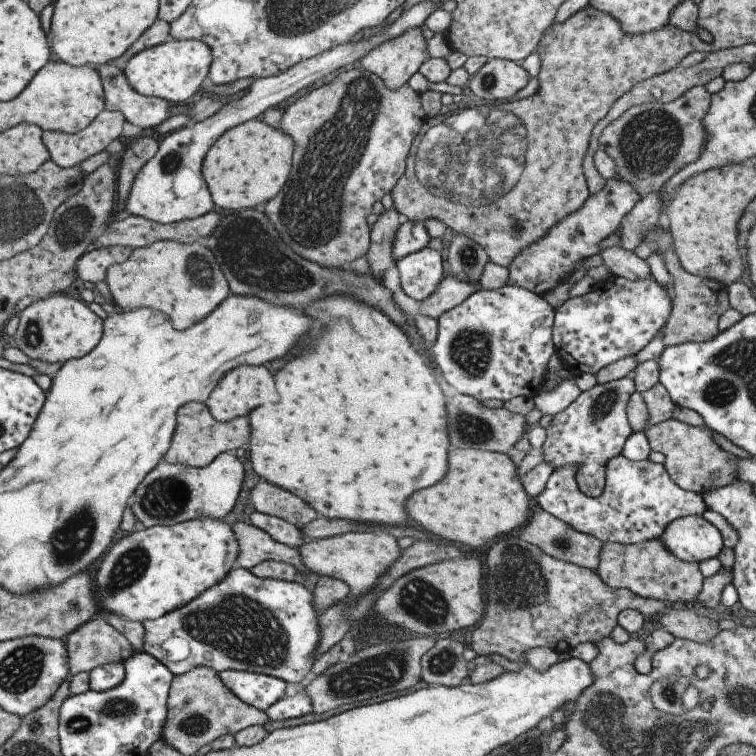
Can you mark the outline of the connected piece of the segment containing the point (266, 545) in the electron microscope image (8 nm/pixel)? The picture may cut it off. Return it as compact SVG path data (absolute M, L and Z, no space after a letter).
M245 519L230 524L238 551L234 564L249 570L261 561L281 561L292 564L296 570L309 572L300 561L298 552L293 547L275 542L266 532L255 528Z

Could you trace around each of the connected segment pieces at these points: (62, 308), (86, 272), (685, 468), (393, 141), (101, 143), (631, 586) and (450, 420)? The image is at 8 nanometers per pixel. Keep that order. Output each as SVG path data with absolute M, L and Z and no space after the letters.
M57 293L49 295L46 300L39 299L19 312L19 322L15 330L13 340L15 346L31 360L41 360L41 362L61 362L65 363L71 359L78 359L85 356L90 350L95 348L102 333L102 320L97 317L86 303L78 302L72 297Z
M119 245L91 247L76 260L75 272L85 282L98 283L104 280L109 267L125 262L131 251Z
M667 419L653 427L645 428L643 434L651 449L664 456L663 466L669 478L688 495L704 495L737 478L737 459L728 454L711 436L707 427L694 427L677 419Z
M356 65L351 70L347 69L340 72L338 76L335 76L327 84L323 84L304 96L300 96L297 101L285 108L278 128L293 139L292 163L287 180L283 183L283 188L272 199L267 201L264 215L269 219L281 240L295 254L298 254L301 258L317 262L317 264L323 264L327 268L339 267L340 269L344 262L351 262L354 258L366 254L370 245L370 229L367 222L365 222L365 217L371 213L372 204L376 200L379 201L383 194L389 192L395 186L397 180L401 178L403 172L405 172L406 158L411 148L412 140L417 132L419 132L423 121L427 118L421 108L420 95L420 93L407 88L403 91L389 91L377 75L367 73Z
M103 109L79 132L68 135L59 131L43 131L41 142L47 149L49 160L62 169L68 169L104 151L109 142L120 136L123 121L120 112Z
M659 539L626 545L602 543L595 571L609 588L625 589L644 599L657 599L678 606L693 602L704 581L697 564L675 558L662 547Z
M437 365L432 366L432 374L437 384L441 386L444 396L444 407L447 416L448 442L455 448L481 449L505 455L515 442L523 438L524 418L521 415L510 413L505 408L490 409L485 407L472 396L457 392L442 376Z

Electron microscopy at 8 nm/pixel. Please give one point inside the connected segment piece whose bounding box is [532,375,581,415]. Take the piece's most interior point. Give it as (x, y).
(547, 402)

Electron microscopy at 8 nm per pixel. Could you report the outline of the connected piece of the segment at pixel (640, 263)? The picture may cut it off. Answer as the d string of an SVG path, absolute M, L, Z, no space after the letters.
M619 244L605 247L600 255L602 264L607 266L613 277L637 280L650 276L650 270L646 262L632 250L625 250Z

